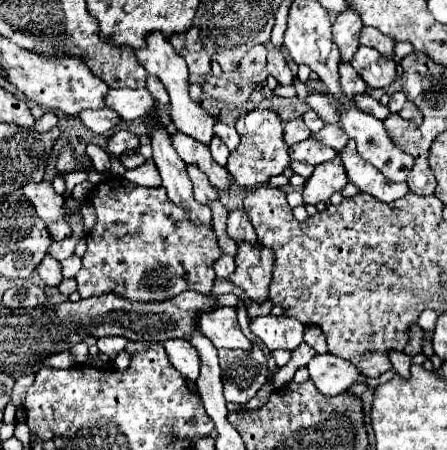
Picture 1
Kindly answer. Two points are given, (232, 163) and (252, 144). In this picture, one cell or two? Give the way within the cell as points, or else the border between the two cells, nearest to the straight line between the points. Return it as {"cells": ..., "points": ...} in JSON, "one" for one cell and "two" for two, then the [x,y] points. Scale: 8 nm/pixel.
{"cells":"one","points":[[245,158]]}

